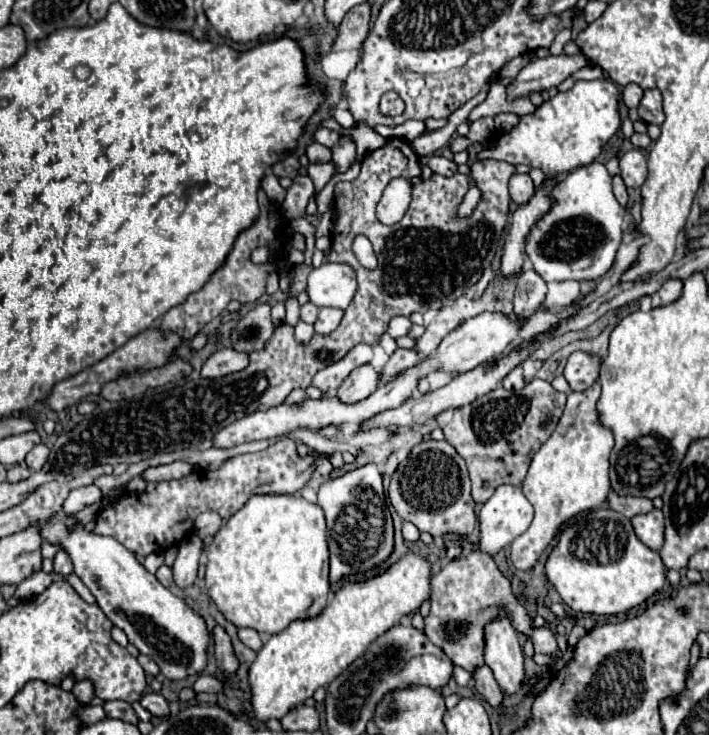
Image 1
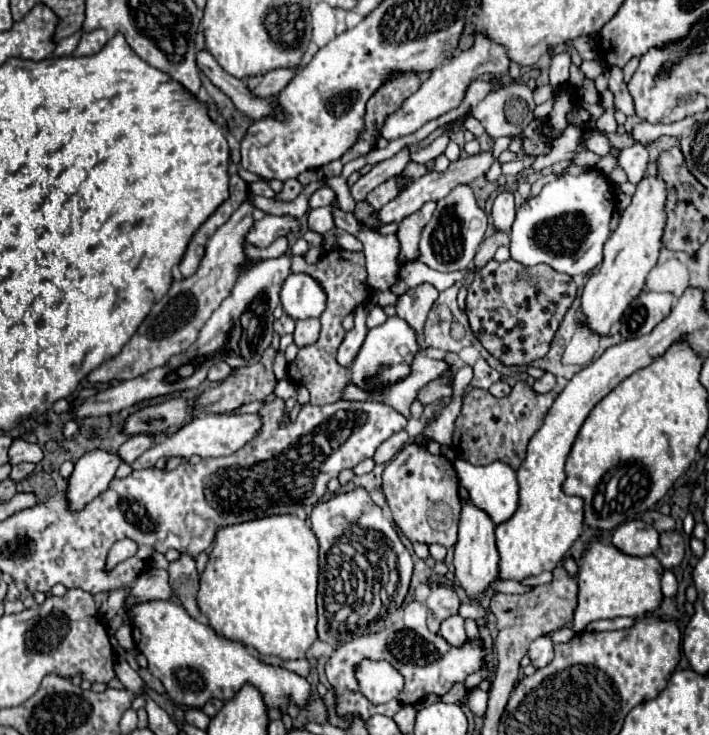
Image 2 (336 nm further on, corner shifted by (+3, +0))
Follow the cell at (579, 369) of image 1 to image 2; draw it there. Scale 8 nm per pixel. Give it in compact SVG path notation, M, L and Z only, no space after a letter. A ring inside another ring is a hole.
M546 373L542 379L536 379L532 383L532 391L536 391L536 393L548 393L548 391L554 389L554 385L556 385L556 377L552 373Z

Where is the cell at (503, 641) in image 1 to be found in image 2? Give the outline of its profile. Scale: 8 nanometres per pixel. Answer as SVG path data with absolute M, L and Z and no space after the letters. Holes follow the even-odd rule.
M470 499L468 503L460 501L462 513L458 521L458 541L454 545L454 567L456 567L456 579L462 585L462 589L470 597L478 597L484 593L488 583L498 579L498 549L494 543L494 521L474 505Z

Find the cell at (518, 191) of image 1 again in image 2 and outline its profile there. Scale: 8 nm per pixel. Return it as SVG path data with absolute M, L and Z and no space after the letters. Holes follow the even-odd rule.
M502 191L492 205L492 221L496 231L510 231L514 223L514 195L510 191Z

